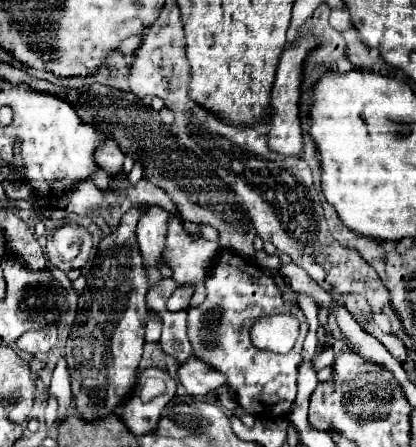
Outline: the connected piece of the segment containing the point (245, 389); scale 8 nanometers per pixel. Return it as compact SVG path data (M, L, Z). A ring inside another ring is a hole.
M220 253L216 265L208 271L206 275L206 299L200 307L196 309L188 309L188 339L194 347L194 353L198 359L208 361L214 369L222 371L228 377L228 387L234 389L236 401L240 407L244 407L250 415L258 415L260 411L266 411L266 415L270 417L272 409L282 403L292 405L297 395L297 377L298 367L302 365L302 343L304 337L308 333L308 323L306 317L302 313L302 309L298 305L290 305L282 299L280 289L276 287L276 281L272 275L260 271L256 265L248 263L246 259L234 255L234 253ZM286 311L294 311L294 315L300 319L300 337L294 345L294 349L286 355L280 353L272 353L272 351L260 351L250 343L250 331L246 331L246 325L250 325L254 319L262 317L262 315L270 315L270 313L286 313Z

